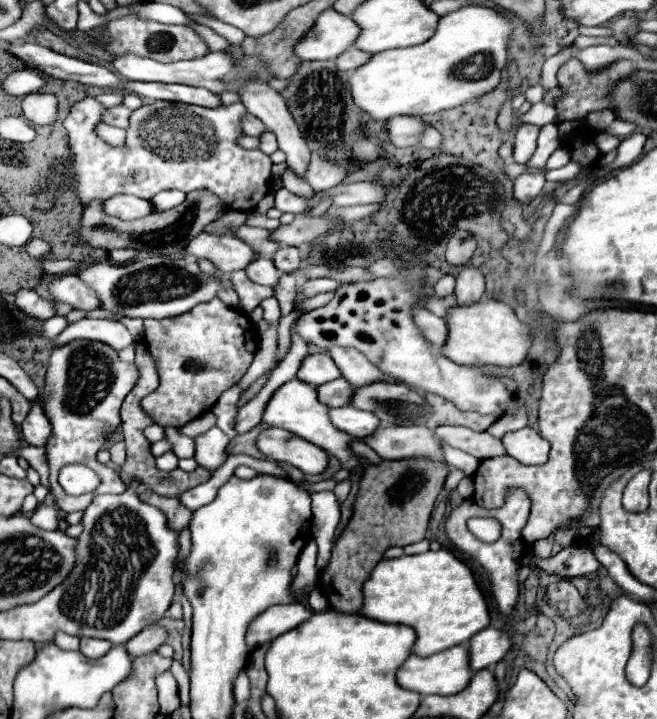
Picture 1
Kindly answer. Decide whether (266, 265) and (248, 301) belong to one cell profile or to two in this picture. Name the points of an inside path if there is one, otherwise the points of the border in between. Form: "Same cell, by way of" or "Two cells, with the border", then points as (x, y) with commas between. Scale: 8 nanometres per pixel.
Two cells, with the border (245, 269), (248, 278), (252, 280), (252, 282), (255, 282), (256, 284), (261, 284), (262, 286), (272, 287)

